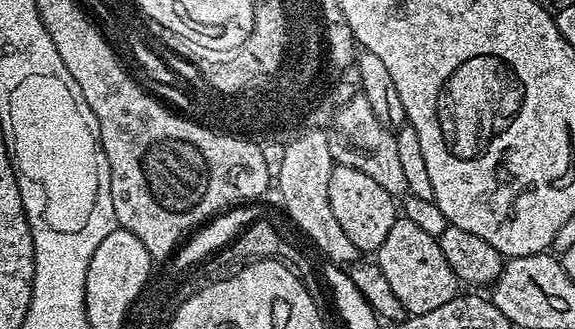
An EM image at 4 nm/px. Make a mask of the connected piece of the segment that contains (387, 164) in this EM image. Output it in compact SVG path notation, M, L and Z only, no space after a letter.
M362 93L340 102L333 120L333 130L328 134L327 140L331 158L338 166L358 169L367 174L372 181L377 181L377 185L381 185L381 189L385 189L385 193L393 197L408 194L395 136L387 127L381 125L381 121L377 121L377 116L373 114L373 105L369 105Z

